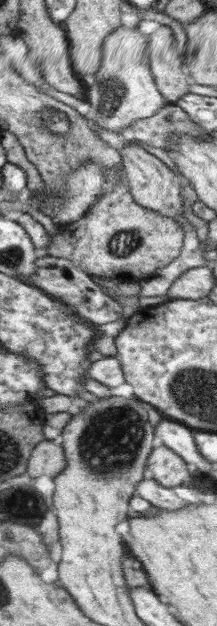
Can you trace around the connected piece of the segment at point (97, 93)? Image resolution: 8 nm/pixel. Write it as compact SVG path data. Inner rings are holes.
M120 25L103 41L102 63L98 71L88 80L85 94L88 106L85 113L82 114L93 133L97 134L98 129L119 133L120 129L130 126L136 120L150 117L156 109L160 109L162 97L154 87L155 77L151 73L148 62L146 40L146 36L137 30L136 25L131 28ZM126 55L136 55L138 59L142 59L142 71L138 63L134 63L136 57L126 57Z

